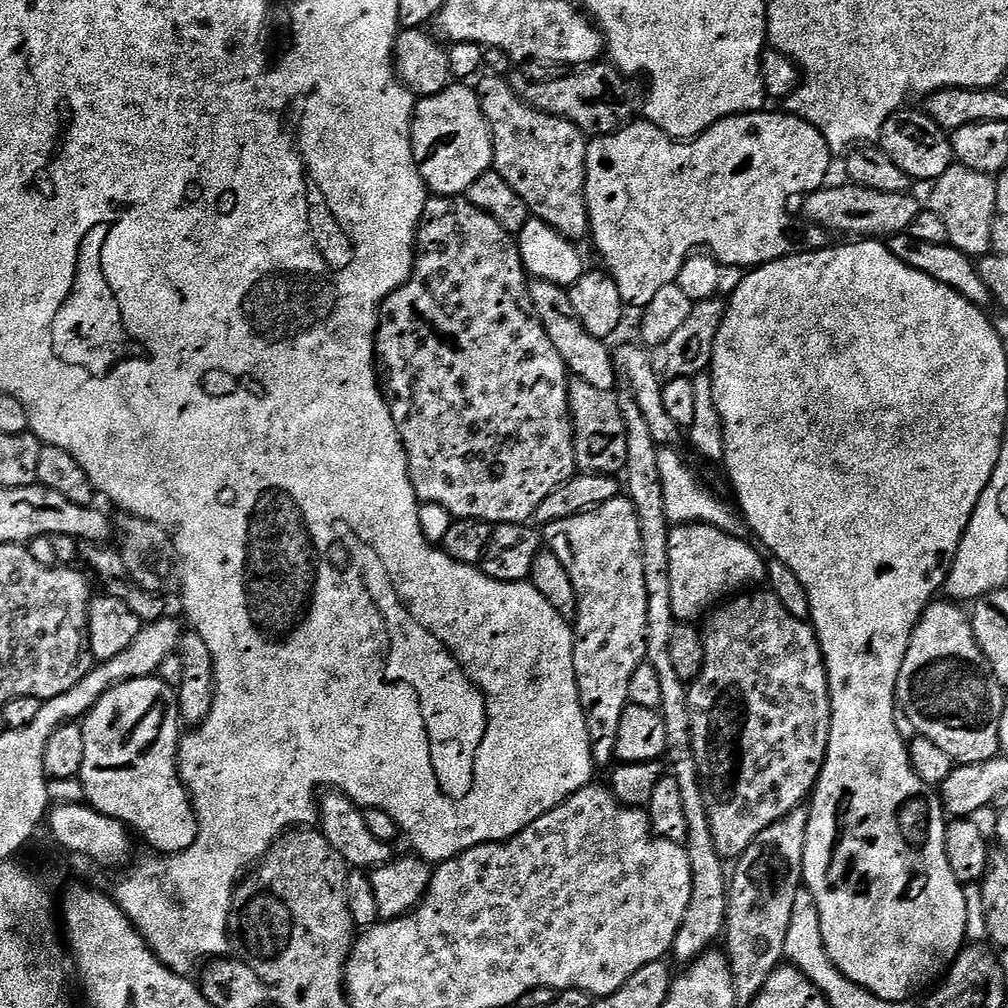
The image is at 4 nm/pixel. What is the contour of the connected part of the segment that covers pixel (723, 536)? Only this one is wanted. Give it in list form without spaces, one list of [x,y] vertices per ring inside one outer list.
[[[682,524],[671,529],[670,602],[677,621],[699,621],[741,590],[755,589],[767,581],[765,557],[760,557],[746,541],[709,524]]]

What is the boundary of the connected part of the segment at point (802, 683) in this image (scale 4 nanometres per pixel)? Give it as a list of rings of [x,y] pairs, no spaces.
[[[752,590],[721,603],[703,621],[702,635],[706,662],[702,666],[702,674],[698,674],[698,678],[688,688],[692,749],[700,771],[700,782],[704,786],[706,814],[710,818],[710,834],[714,834],[714,846],[725,861],[732,862],[752,845],[754,838],[758,838],[758,834],[762,834],[762,830],[766,830],[782,818],[786,818],[794,809],[801,807],[816,791],[816,783],[820,781],[820,772],[824,768],[824,756],[828,752],[828,739],[832,725],[832,699],[828,689],[828,671],[824,665],[824,655],[820,649],[816,629],[808,620],[794,618],[794,614],[790,614],[790,610],[786,610],[786,606],[782,606],[782,602],[778,602],[778,598],[771,590]]]

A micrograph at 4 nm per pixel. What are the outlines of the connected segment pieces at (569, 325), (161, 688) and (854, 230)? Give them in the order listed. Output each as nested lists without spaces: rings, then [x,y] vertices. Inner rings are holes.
[[[533,279],[528,285],[530,298],[534,302],[534,310],[550,338],[554,342],[554,350],[564,359],[565,366],[575,379],[590,382],[600,392],[608,394],[615,384],[618,384],[618,373],[614,352],[605,341],[594,338],[582,322],[578,322],[578,313],[570,303],[567,291],[561,285],[551,284],[545,280]]]
[[[156,676],[116,684],[106,694],[102,694],[99,702],[88,711],[82,727],[82,738],[86,741],[86,762],[82,762],[78,780],[84,783],[87,803],[134,832],[136,828],[135,835],[140,835],[152,847],[149,849],[157,853],[186,851],[196,841],[198,826],[196,811],[192,809],[192,797],[178,775],[182,721],[177,689]]]
[[[843,182],[837,188],[825,186],[819,192],[809,192],[803,197],[803,219],[818,228],[826,229],[829,234],[841,232],[844,238],[891,238],[907,233],[910,222],[918,218],[922,204],[915,200],[915,195],[886,194],[882,190],[863,188],[861,184]]]

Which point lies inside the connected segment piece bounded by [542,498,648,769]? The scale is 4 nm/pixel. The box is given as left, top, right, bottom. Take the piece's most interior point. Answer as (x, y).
(602, 548)

